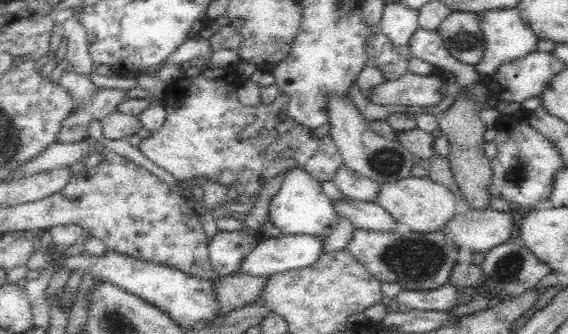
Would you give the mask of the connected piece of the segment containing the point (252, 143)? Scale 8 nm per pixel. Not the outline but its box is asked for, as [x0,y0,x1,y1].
[137,67,344,195]

